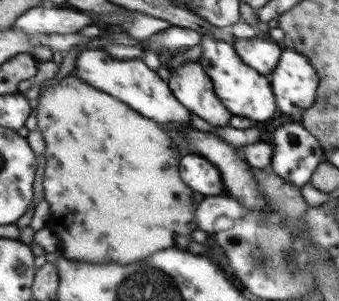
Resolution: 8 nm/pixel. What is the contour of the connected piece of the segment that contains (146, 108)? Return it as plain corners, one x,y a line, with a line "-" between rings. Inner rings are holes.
101,48
83,50
75,58
73,71
69,76
77,76
79,81
102,90
118,98
131,109
138,111
142,117
149,118
159,125
172,123
190,124
190,110
174,96
169,89
169,83
164,82
157,73
143,64
140,58
121,60
110,57

